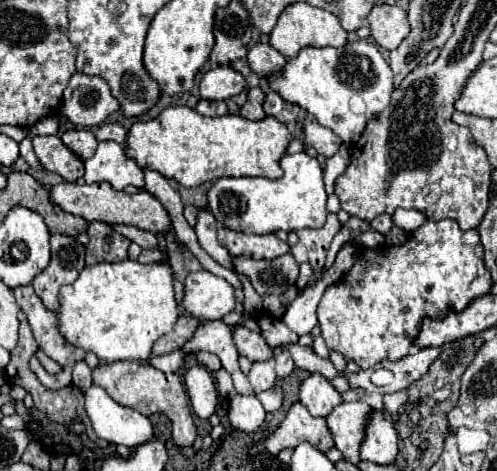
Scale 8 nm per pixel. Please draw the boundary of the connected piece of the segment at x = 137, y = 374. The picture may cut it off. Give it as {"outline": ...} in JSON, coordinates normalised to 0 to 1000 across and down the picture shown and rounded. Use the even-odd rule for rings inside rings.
{"outline":[[[254,764],[254,769],[225,769],[225,773],[209,773],[209,777],[189,781],[185,803],[189,803],[189,815],[209,824],[229,854],[237,854],[254,866],[278,870],[290,883],[306,883],[310,875],[334,879],[346,892],[346,930],[350,930],[354,947],[374,951],[374,947],[390,943],[394,904],[390,904],[386,883],[382,883],[374,828],[370,828],[356,794],[328,794],[314,781],[290,781],[278,769]]]}

